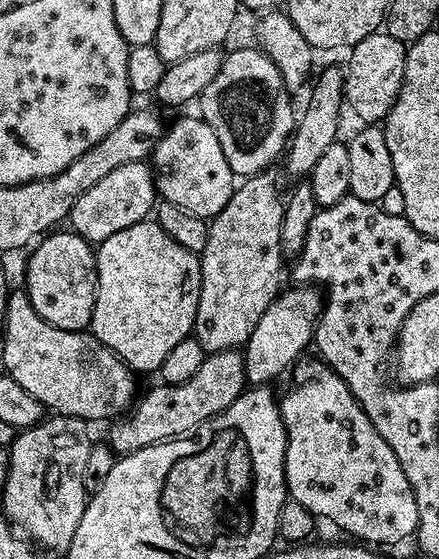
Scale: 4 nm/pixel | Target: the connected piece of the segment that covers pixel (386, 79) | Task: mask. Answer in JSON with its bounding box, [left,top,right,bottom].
[342,33,408,121]

